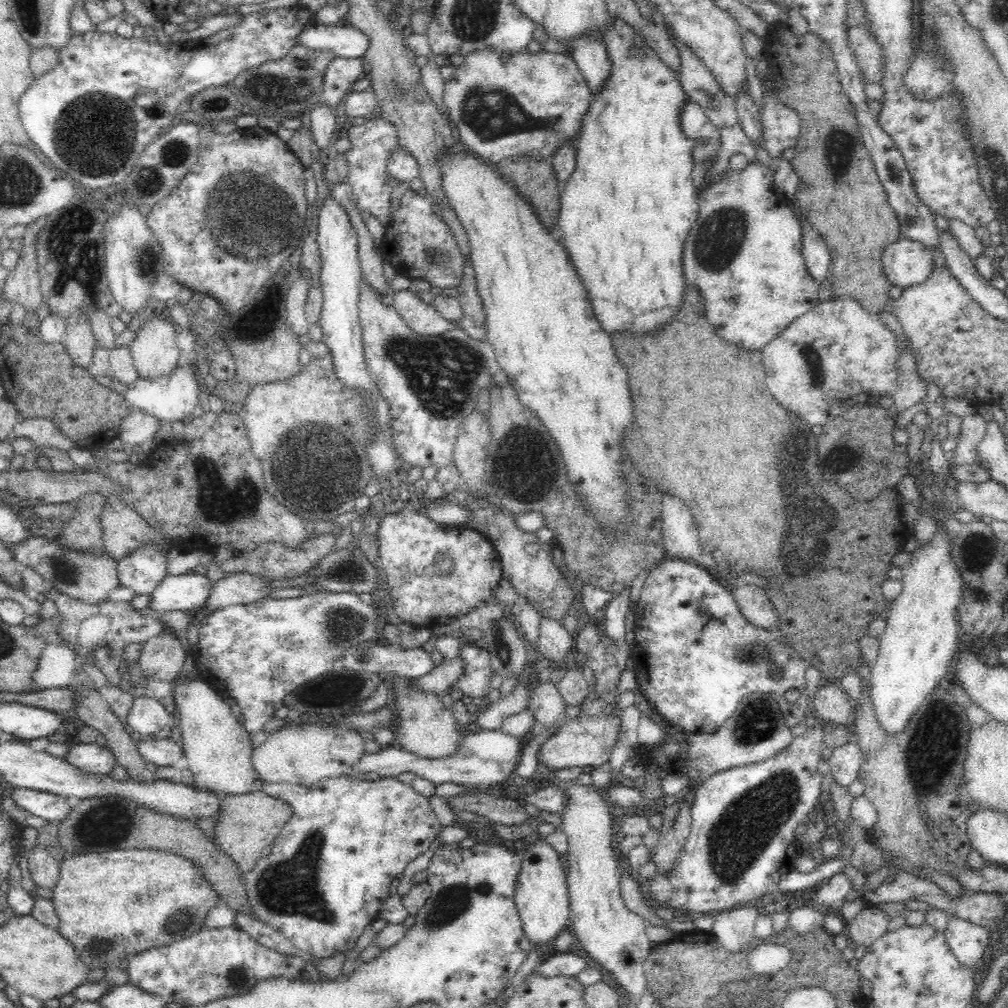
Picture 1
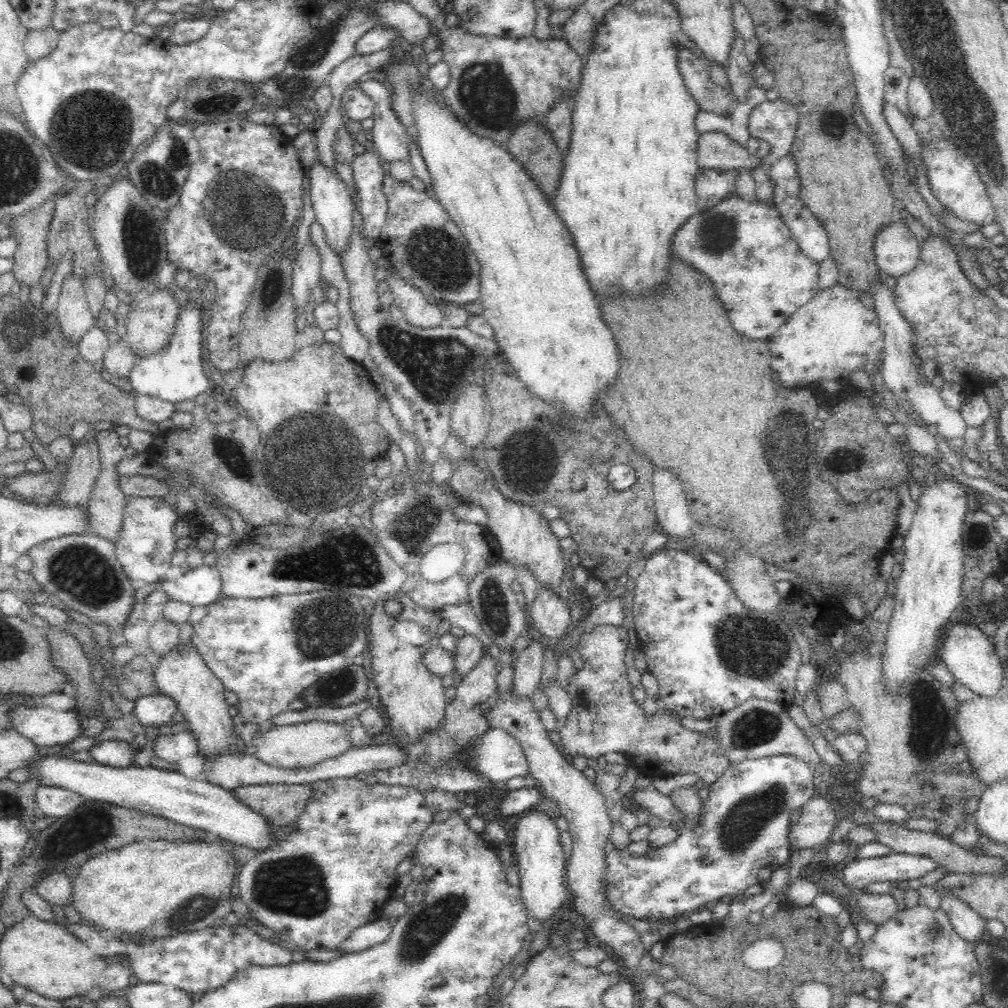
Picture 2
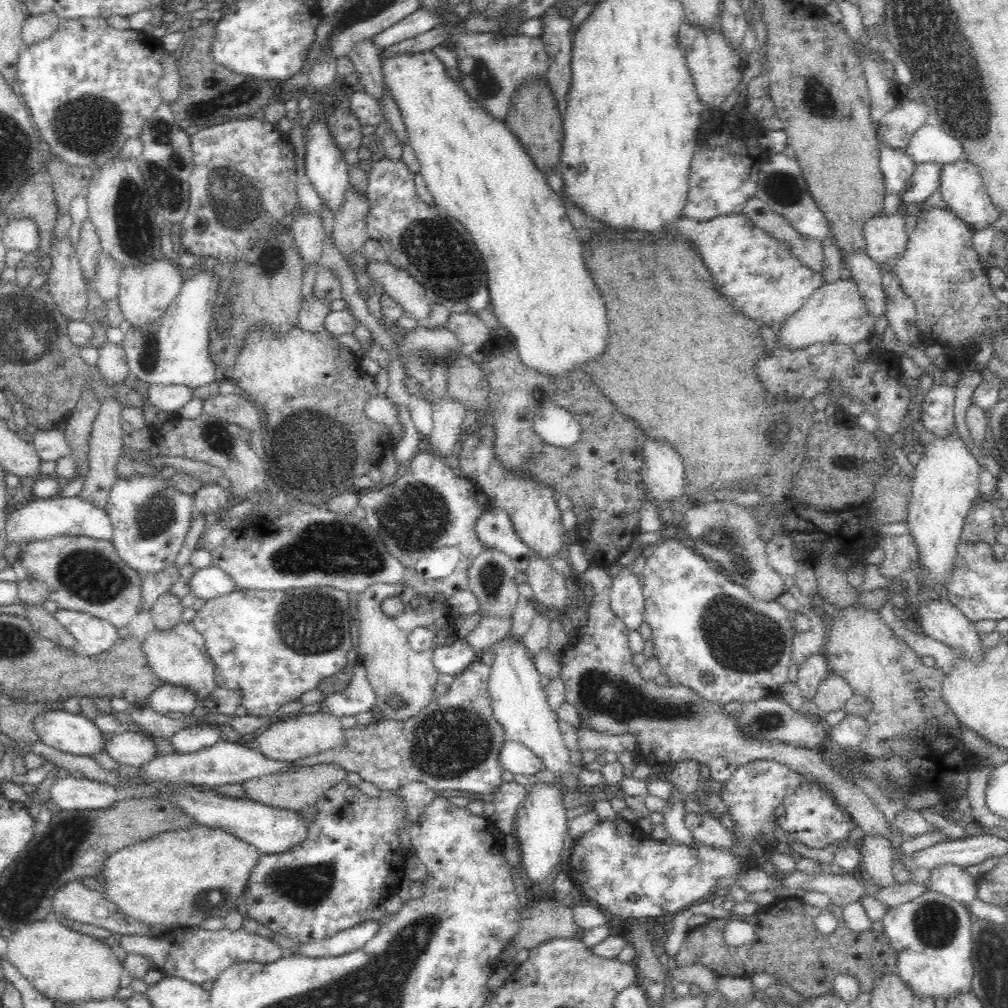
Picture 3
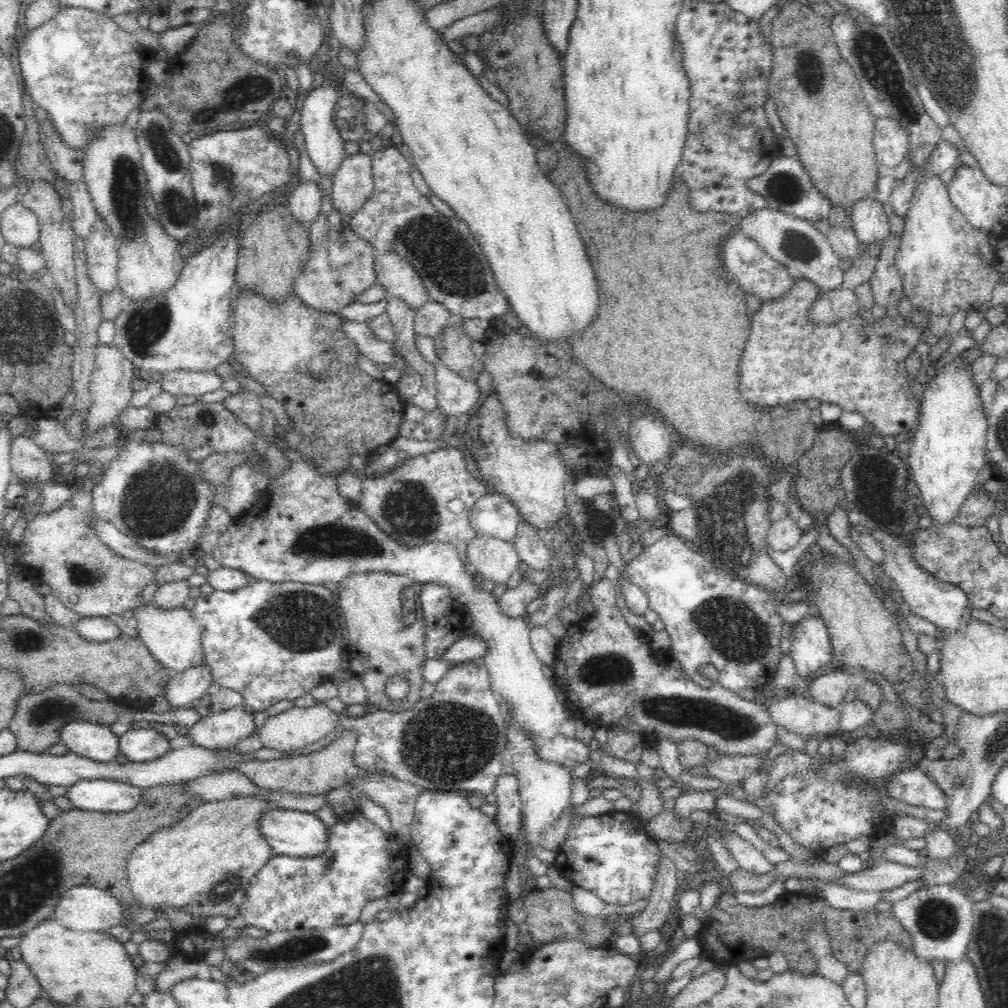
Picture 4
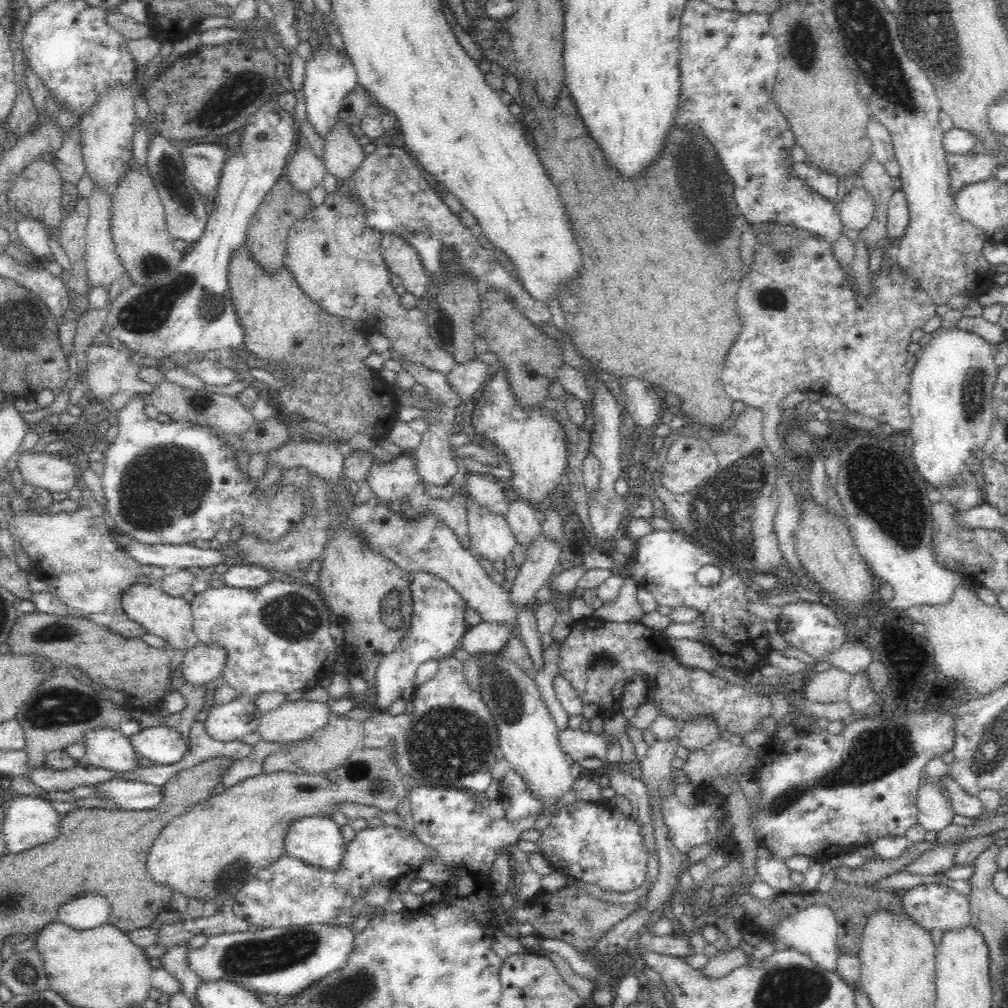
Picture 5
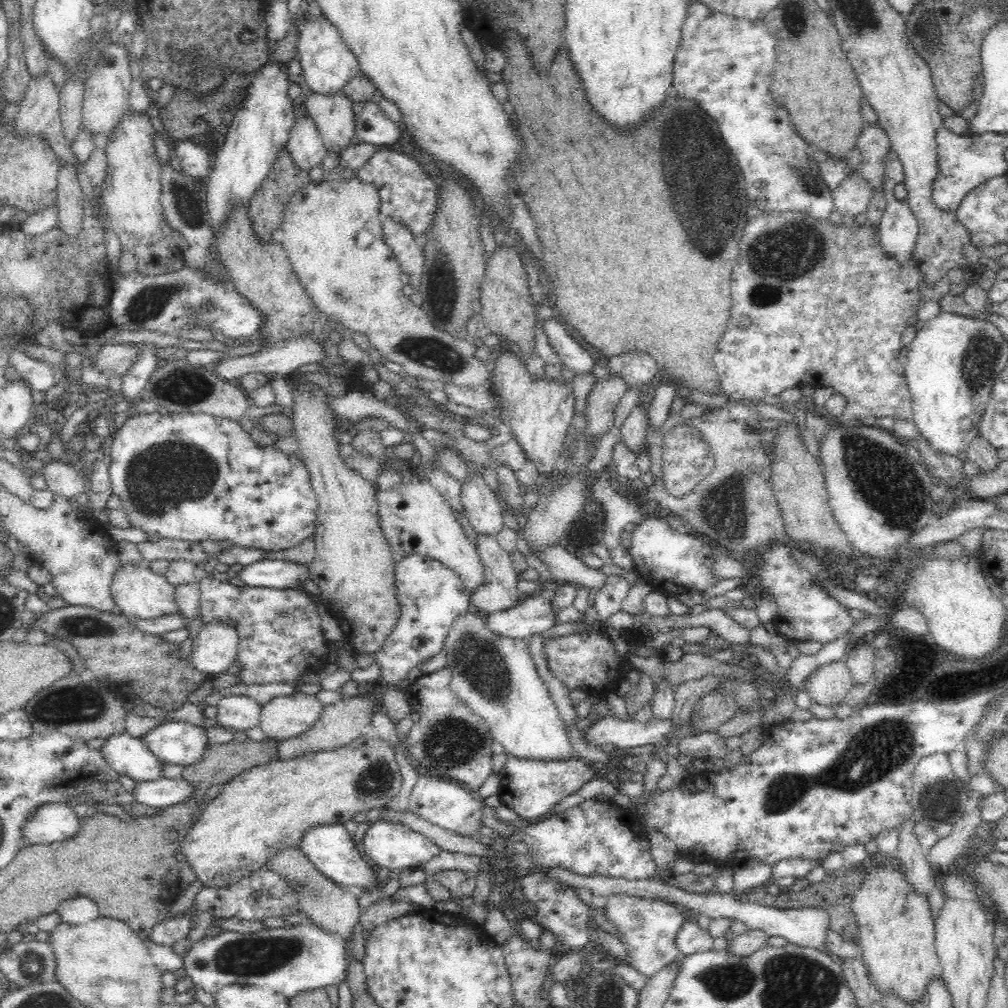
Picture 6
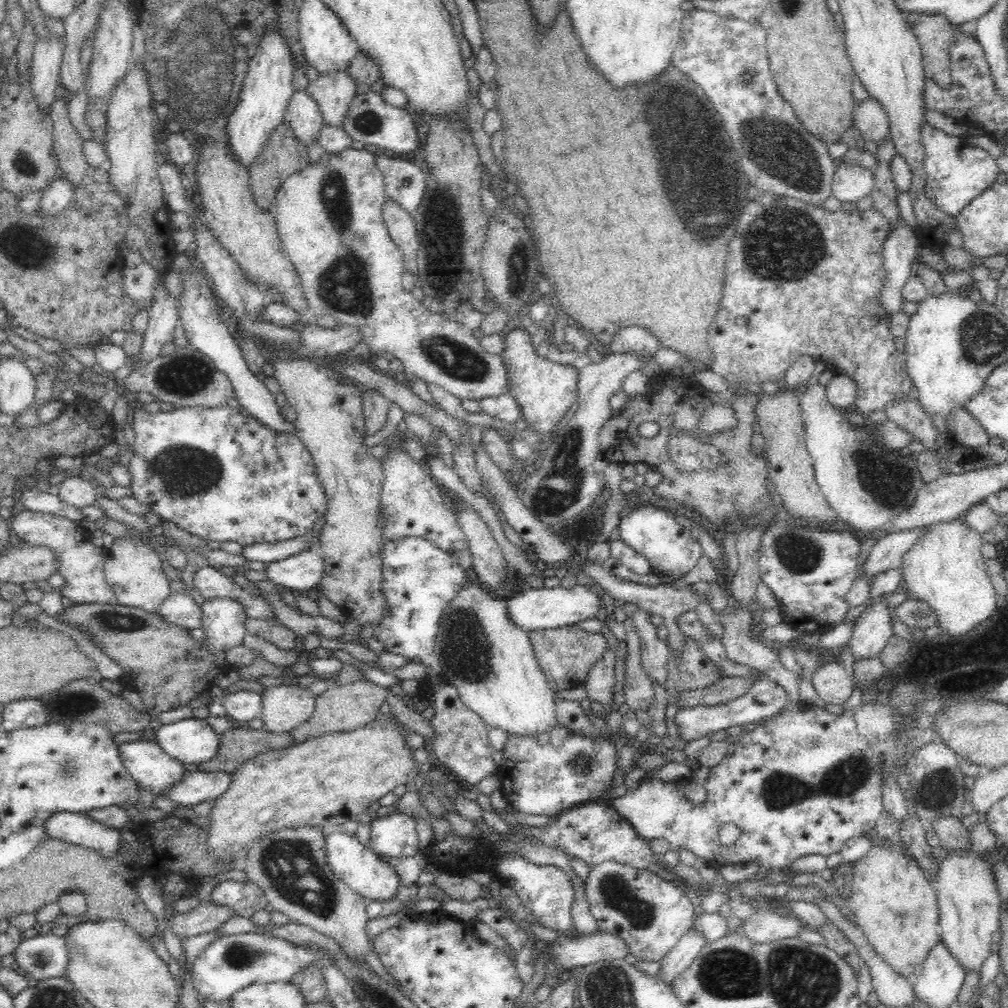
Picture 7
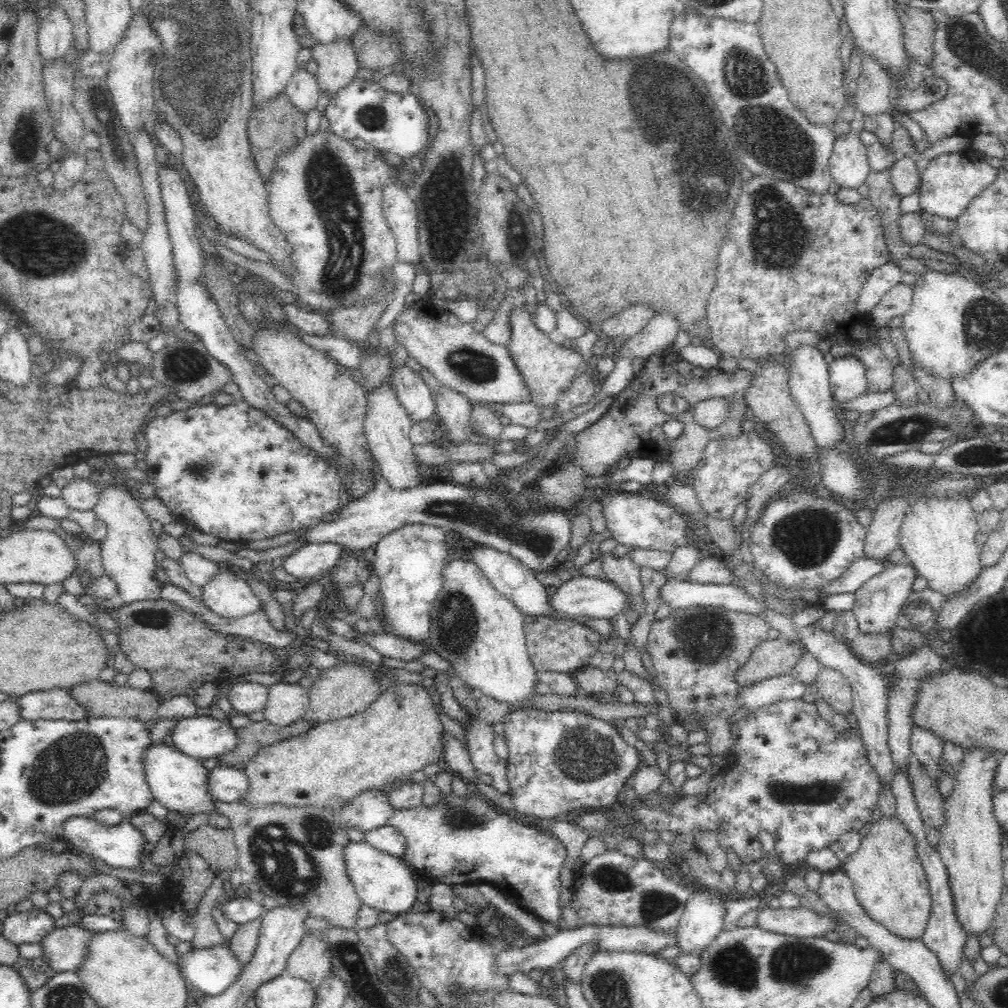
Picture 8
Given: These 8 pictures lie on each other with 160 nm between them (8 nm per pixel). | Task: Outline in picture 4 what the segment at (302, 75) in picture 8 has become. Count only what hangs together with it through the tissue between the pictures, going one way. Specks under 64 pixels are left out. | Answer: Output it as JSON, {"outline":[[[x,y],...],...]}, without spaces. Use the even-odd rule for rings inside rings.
{"outline":[[[304,180],[298,183],[294,190],[290,191],[288,200],[290,201],[289,213],[294,221],[300,223],[304,231],[310,232],[310,226],[321,215],[321,193],[314,182]]]}

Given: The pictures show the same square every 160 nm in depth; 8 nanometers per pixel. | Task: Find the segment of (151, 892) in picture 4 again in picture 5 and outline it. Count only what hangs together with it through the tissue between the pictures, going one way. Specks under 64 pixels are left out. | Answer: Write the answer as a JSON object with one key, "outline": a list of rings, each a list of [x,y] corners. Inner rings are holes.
{"outline":[[[366,747],[354,750],[342,766],[336,767],[331,771],[326,771],[325,773],[310,775],[310,773],[280,771],[279,773],[274,774],[260,773],[259,775],[245,778],[235,785],[232,785],[230,788],[225,789],[222,794],[210,796],[208,799],[204,800],[198,800],[196,805],[192,806],[192,808],[184,812],[184,814],[173,818],[172,821],[168,822],[168,824],[160,830],[158,838],[152,842],[152,846],[150,846],[150,850],[148,850],[148,856],[146,856],[146,860],[144,860],[144,863],[146,863],[146,872],[149,875],[148,878],[152,879],[157,886],[165,886],[165,888],[169,888],[173,893],[182,893],[182,895],[188,897],[189,900],[215,902],[215,904],[219,904],[219,907],[224,906],[226,903],[234,902],[239,889],[248,882],[250,877],[256,876],[259,870],[270,866],[272,862],[276,862],[276,860],[281,857],[283,854],[284,834],[286,834],[286,830],[288,830],[288,826],[290,826],[292,820],[302,818],[302,816],[314,816],[314,814],[328,816],[336,811],[336,804],[338,804],[338,802],[356,802],[362,805],[380,808],[380,810],[384,812],[392,811],[395,813],[396,809],[400,806],[408,793],[410,788],[408,787],[408,783],[409,782],[400,774],[398,767],[396,767],[396,763],[392,761],[392,757],[390,757],[388,750],[383,748],[369,749]]]}

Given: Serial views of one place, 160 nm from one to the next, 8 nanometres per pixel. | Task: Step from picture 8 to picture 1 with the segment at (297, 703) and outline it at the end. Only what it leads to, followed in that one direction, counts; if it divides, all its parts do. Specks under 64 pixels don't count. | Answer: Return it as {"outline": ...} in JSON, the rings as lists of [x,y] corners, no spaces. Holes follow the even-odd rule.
{"outline":[[[298,725],[267,734],[267,739],[253,748],[251,763],[263,781],[312,786],[325,778],[354,775],[354,765],[366,754],[358,730],[338,725]]]}

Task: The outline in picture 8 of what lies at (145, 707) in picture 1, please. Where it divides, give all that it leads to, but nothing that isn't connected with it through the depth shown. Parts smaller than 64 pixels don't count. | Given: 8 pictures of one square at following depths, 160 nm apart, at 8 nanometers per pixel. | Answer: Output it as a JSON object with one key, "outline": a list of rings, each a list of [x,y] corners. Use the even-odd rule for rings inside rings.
{"outline":[[[230,566],[221,568],[215,578],[203,586],[200,598],[214,614],[230,619],[252,614],[262,604],[243,574]]]}

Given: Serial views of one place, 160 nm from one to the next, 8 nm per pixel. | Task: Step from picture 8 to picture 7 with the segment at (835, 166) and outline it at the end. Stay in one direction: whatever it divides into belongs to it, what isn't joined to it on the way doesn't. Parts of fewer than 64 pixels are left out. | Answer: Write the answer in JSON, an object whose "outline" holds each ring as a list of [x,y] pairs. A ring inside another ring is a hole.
{"outline":[[[841,163],[835,170],[831,195],[840,203],[858,203],[872,196],[873,173],[856,163]]]}

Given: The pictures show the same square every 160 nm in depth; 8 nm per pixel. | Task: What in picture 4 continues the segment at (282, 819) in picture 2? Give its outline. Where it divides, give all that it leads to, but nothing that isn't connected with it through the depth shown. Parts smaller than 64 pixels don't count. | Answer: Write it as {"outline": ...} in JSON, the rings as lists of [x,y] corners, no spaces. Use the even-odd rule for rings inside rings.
{"outline":[[[344,730],[342,734],[338,733],[336,741],[319,751],[311,752],[308,755],[288,754],[288,756],[281,759],[242,761],[237,769],[246,775],[258,788],[264,790],[288,791],[288,793],[294,794],[326,795],[329,790],[343,786],[348,780],[349,773],[354,769],[354,761],[352,760],[354,744],[356,744],[356,733]]]}

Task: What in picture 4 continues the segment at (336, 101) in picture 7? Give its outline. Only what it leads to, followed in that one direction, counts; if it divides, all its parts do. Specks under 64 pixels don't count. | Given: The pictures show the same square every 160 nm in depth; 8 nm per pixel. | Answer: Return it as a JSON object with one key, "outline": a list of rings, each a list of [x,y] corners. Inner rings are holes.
{"outline":[[[359,152],[354,155],[345,154],[340,168],[336,171],[329,198],[331,198],[334,210],[340,214],[343,223],[345,223],[343,217],[352,216],[358,210],[362,210],[362,206],[366,204],[368,197],[372,194],[373,178],[371,162],[371,153],[368,152]]]}

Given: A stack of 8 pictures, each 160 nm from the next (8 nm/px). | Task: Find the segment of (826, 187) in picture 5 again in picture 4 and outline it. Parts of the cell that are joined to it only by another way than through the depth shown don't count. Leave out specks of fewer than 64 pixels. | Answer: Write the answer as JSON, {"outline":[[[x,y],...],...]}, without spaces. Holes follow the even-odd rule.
{"outline":[[[782,154],[776,156],[770,162],[770,166],[764,174],[754,177],[747,182],[750,190],[760,194],[766,202],[766,207],[776,209],[795,217],[800,217],[812,224],[818,219],[827,219],[830,212],[830,202],[825,198],[810,180],[810,175],[804,169],[804,165],[795,157]]]}

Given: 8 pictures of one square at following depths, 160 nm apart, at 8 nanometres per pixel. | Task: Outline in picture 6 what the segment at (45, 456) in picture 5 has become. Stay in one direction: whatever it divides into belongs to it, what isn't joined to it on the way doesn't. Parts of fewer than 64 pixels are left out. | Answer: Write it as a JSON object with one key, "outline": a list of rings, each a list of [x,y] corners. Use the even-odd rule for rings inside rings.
{"outline":[[[61,460],[45,464],[40,474],[44,477],[50,491],[55,495],[63,495],[69,500],[72,500],[76,494],[88,490],[87,476]]]}

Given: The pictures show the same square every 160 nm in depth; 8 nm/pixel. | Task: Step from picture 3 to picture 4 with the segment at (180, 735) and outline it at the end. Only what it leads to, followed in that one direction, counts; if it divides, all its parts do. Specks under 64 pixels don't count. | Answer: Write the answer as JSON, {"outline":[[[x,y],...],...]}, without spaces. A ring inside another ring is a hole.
{"outline":[[[233,708],[210,712],[188,728],[186,737],[193,745],[216,750],[235,747],[256,730],[254,715],[244,709]]]}

